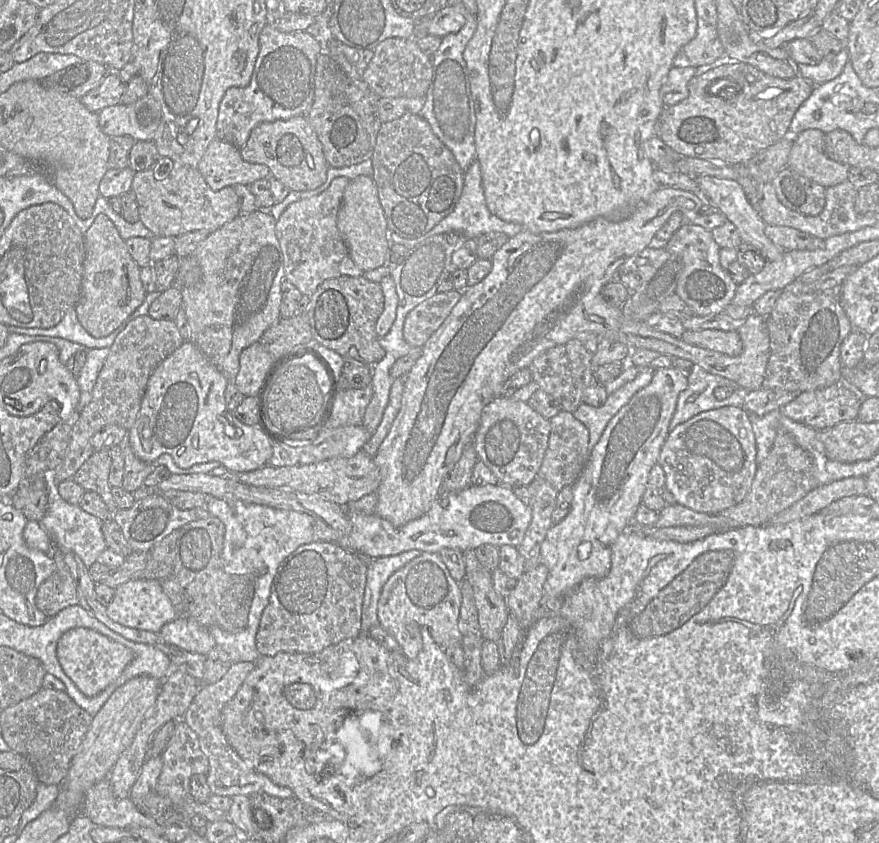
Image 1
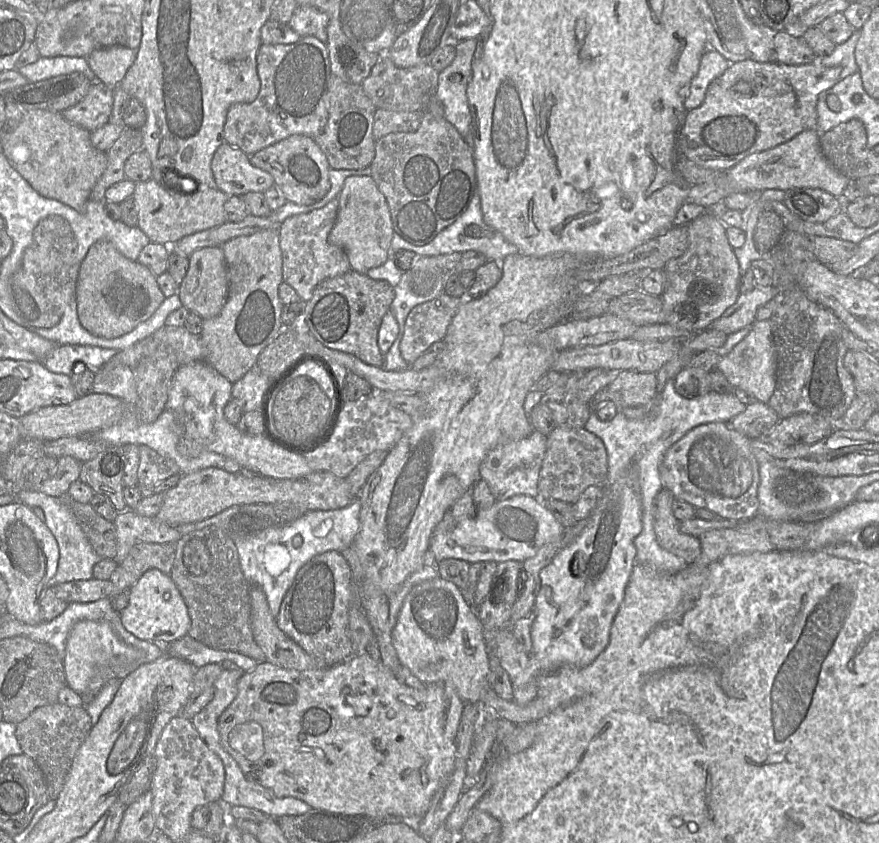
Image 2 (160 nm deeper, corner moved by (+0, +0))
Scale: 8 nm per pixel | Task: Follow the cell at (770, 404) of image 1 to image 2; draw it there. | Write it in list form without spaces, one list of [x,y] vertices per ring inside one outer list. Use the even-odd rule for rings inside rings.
[[[755,401],[746,405],[728,425],[752,440],[762,439],[779,421],[779,416],[767,403]]]

